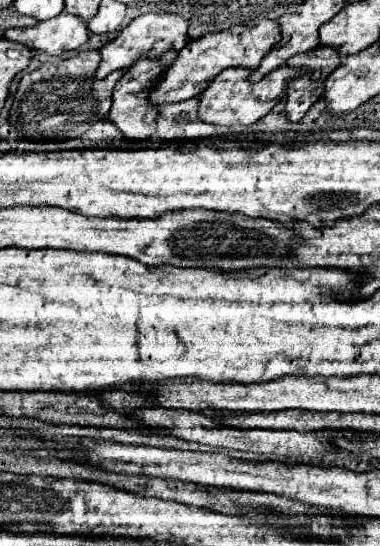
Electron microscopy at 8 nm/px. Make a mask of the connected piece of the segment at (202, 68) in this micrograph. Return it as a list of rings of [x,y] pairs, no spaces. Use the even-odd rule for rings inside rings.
[[[261,19],[259,23],[253,23],[253,27],[235,25],[235,27],[227,29],[227,31],[205,35],[201,39],[189,41],[177,53],[177,59],[173,61],[173,65],[163,73],[163,77],[151,89],[149,101],[153,105],[187,101],[191,97],[201,95],[201,91],[205,89],[205,85],[209,85],[209,81],[213,81],[213,77],[217,77],[227,67],[255,69],[261,63],[261,57],[265,57],[265,53],[269,53],[269,49],[277,43],[277,37],[279,37],[279,25],[277,25],[277,21]]]

